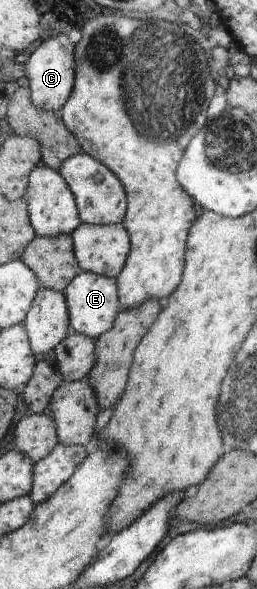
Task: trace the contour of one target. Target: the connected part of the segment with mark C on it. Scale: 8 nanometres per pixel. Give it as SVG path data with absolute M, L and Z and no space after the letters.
M59 34L59 36L55 36L55 38L49 38L49 40L45 40L30 56L29 60L27 60L27 74L25 76L28 79L28 87L30 88L30 100L32 104L37 108L37 110L44 109L45 111L52 111L55 114L59 114L60 109L63 107L63 104L69 99L71 95L72 89L74 88L74 67L76 64L76 59L73 54L75 54L75 46L71 44L71 40L65 36L65 34Z

